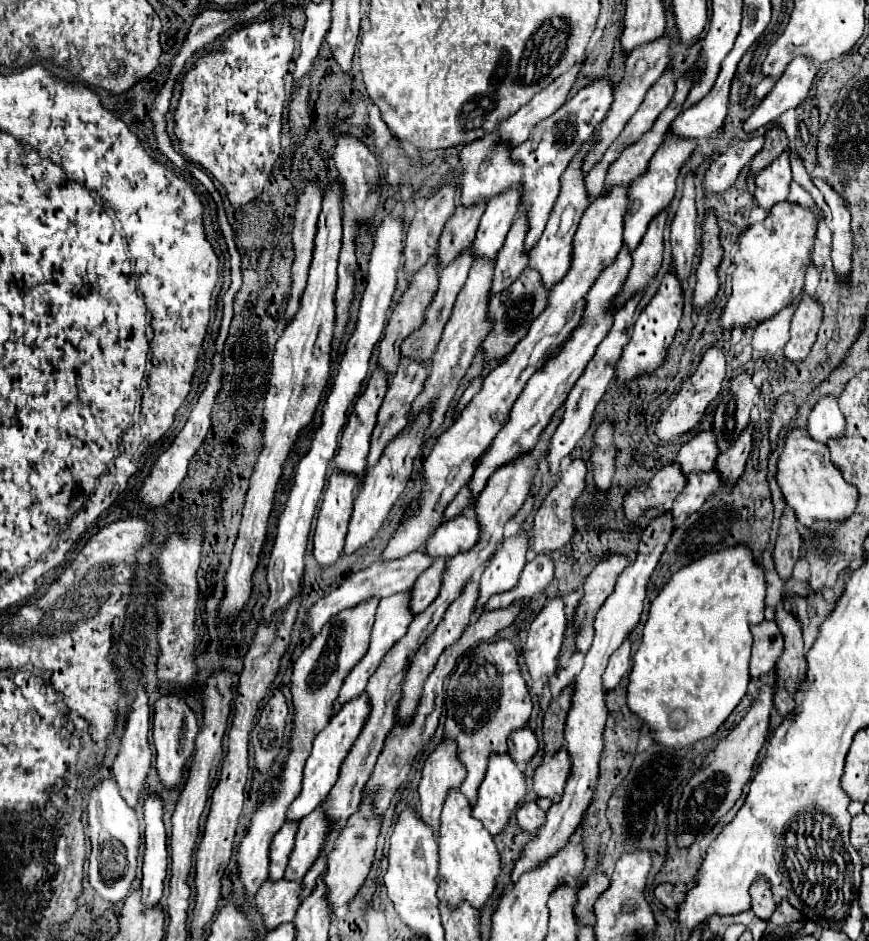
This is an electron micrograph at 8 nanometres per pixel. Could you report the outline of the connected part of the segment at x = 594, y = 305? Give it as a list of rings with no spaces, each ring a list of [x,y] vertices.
[[[621,248],[617,260],[609,268],[603,270],[599,280],[589,290],[587,306],[585,306],[585,314],[583,314],[583,324],[579,324],[573,330],[573,336],[563,346],[563,350],[555,358],[551,358],[543,368],[539,368],[535,372],[535,376],[529,378],[527,386],[523,388],[521,396],[515,400],[515,404],[513,404],[513,408],[509,412],[509,420],[505,422],[501,432],[495,436],[491,448],[479,458],[479,464],[475,466],[475,472],[473,472],[473,476],[469,478],[469,484],[467,484],[469,492],[473,494],[473,498],[477,498],[481,494],[481,490],[487,484],[487,480],[491,478],[491,474],[497,468],[517,460],[523,454],[529,454],[529,450],[535,448],[541,432],[549,424],[549,418],[563,406],[563,400],[567,398],[569,390],[573,388],[577,376],[583,374],[583,370],[589,364],[589,360],[593,358],[599,342],[609,334],[609,330],[613,326],[613,312],[611,312],[613,304],[611,302],[621,292],[621,286],[623,286],[627,274],[629,274],[629,268],[631,268],[631,256],[629,256],[627,248]]]

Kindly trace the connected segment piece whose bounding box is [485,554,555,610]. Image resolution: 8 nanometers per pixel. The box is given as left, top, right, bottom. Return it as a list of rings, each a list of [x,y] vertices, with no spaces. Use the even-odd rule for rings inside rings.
[[[537,554],[533,562],[525,564],[519,584],[515,588],[511,588],[509,592],[503,592],[501,596],[493,596],[493,600],[489,600],[489,604],[485,604],[485,610],[499,610],[499,608],[507,608],[511,602],[515,600],[523,600],[523,598],[533,598],[537,592],[543,592],[549,582],[553,580],[553,562],[547,554]]]

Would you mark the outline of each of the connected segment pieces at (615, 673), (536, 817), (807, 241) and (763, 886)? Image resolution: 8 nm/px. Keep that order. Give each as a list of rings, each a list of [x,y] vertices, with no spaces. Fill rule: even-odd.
[[[627,638],[627,640],[613,652],[613,656],[609,658],[609,666],[607,666],[605,674],[603,674],[603,686],[605,686],[607,692],[613,690],[613,688],[619,684],[619,680],[629,672],[629,666],[631,666],[629,650],[631,650],[631,642],[629,642],[629,638]]]
[[[521,802],[521,806],[517,808],[517,824],[533,834],[537,832],[537,828],[545,822],[545,812],[535,804],[535,802]]]
[[[791,202],[775,204],[765,220],[751,224],[737,240],[739,250],[733,256],[735,270],[731,274],[733,292],[721,310],[719,326],[725,330],[747,328],[751,322],[763,322],[795,302],[803,294],[805,270],[811,262],[815,232],[815,214]]]
[[[757,880],[751,886],[751,910],[757,914],[761,920],[769,920],[773,910],[777,908],[777,902],[769,890],[769,884],[765,880]]]

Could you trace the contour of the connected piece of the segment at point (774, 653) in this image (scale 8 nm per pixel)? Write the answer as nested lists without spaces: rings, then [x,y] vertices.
[[[763,620],[751,628],[753,632],[753,654],[751,654],[751,678],[757,680],[763,672],[775,668],[777,658],[783,652],[783,636],[773,620]]]

